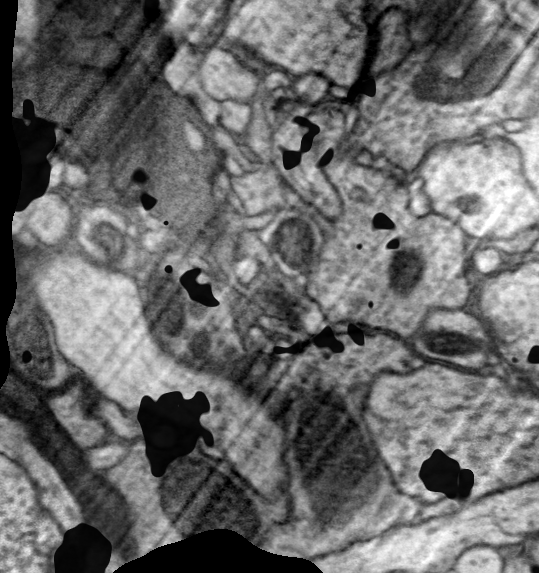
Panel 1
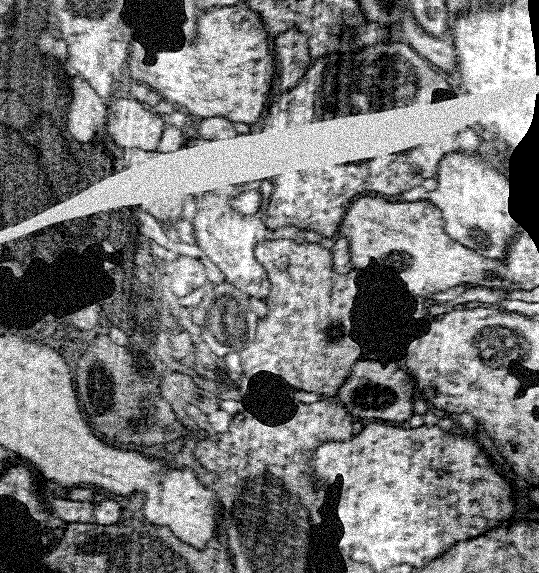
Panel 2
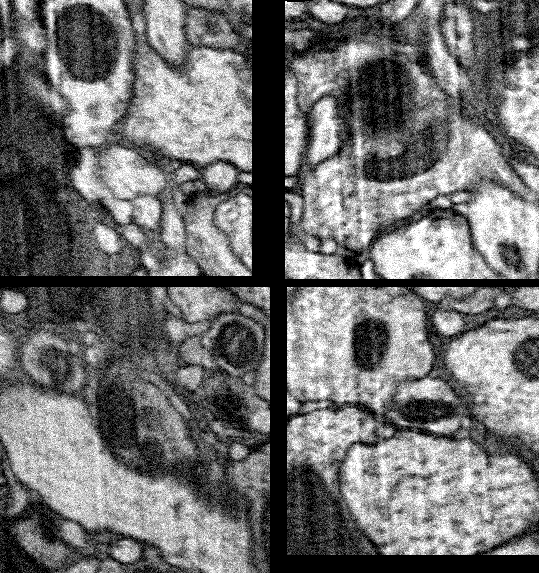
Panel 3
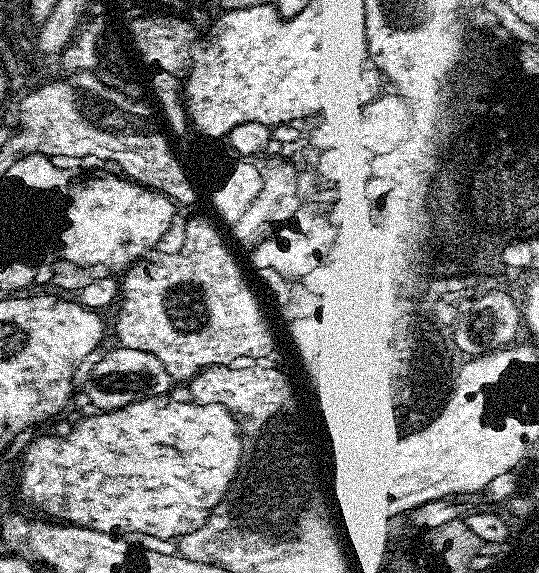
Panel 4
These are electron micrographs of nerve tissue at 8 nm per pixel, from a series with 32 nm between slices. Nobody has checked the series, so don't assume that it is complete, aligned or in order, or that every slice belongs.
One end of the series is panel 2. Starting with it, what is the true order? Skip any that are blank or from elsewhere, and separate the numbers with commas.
2, 1, 3, 4

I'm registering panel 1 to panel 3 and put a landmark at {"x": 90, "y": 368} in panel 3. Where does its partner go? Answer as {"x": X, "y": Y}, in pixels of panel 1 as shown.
{"x": 146, "y": 251}

